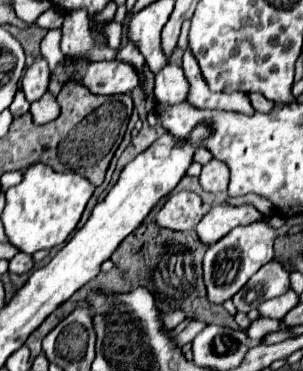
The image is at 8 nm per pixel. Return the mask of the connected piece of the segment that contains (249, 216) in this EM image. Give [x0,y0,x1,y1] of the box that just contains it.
[196,204,264,246]

